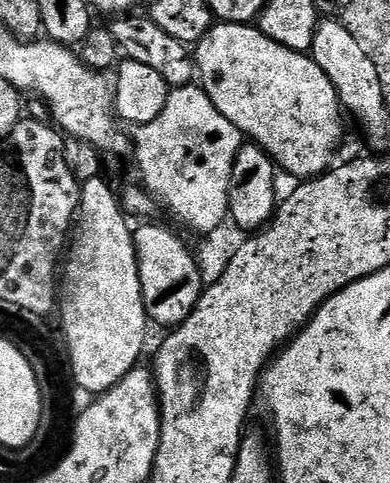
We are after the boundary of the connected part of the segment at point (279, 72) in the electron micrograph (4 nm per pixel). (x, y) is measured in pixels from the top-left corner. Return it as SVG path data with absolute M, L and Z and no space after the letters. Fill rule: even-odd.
M218 21L193 48L192 58L197 78L202 78L200 86L214 108L228 117L247 140L258 144L281 170L283 167L295 175L295 180L305 181L331 166L330 158L342 139L344 108L338 102L336 89L309 54L273 43L257 26Z

